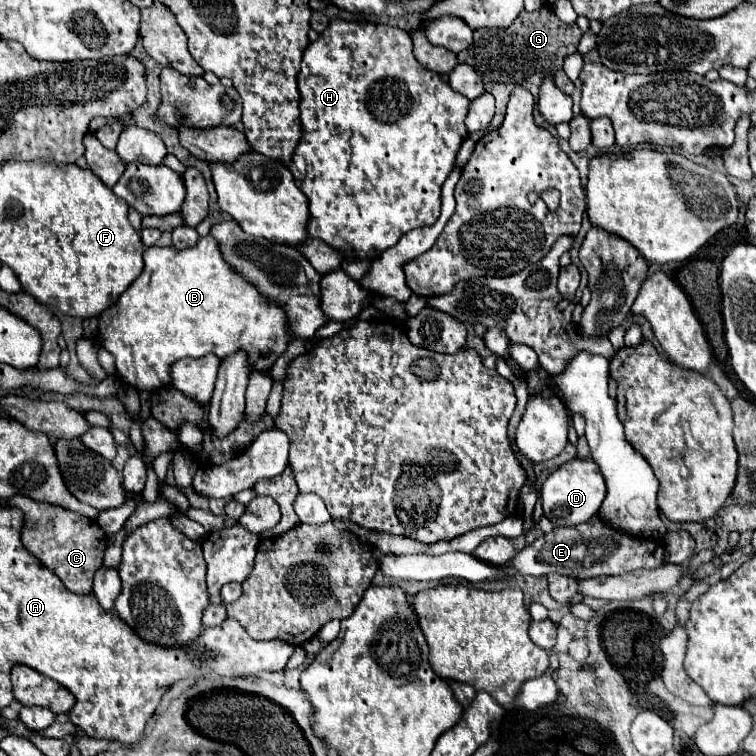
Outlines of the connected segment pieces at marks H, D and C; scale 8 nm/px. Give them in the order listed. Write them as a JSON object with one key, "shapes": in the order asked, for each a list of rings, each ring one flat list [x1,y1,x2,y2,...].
{"shapes":[[[333,17,329,27,319,35,317,41,311,41,303,51,301,69,297,75,297,85,301,93,301,141,297,143,289,171,295,177,297,187,309,199,309,221,307,221,307,235,311,239,321,239,335,251,343,255,343,259,377,259,385,249,393,247,401,235,415,227,433,225,439,219,441,211,441,187,449,173,455,167,455,157,461,143,469,137,465,127,465,117,469,109,469,99,459,95,445,83,437,73,419,65,413,57,413,43,407,31,383,23,359,23,359,21,345,21,341,17]],[[571,459,547,477,541,489,541,505,545,517,553,525,579,525,597,515,607,495,605,477,593,459]],[[23,495,11,497,7,505,19,507,25,513,25,527,21,531,25,549,33,553,45,567,53,569,69,591,79,595,89,593,93,585,93,575,101,567,103,553,107,547,103,529,93,519,87,519,79,513,49,503,39,503]]]}

